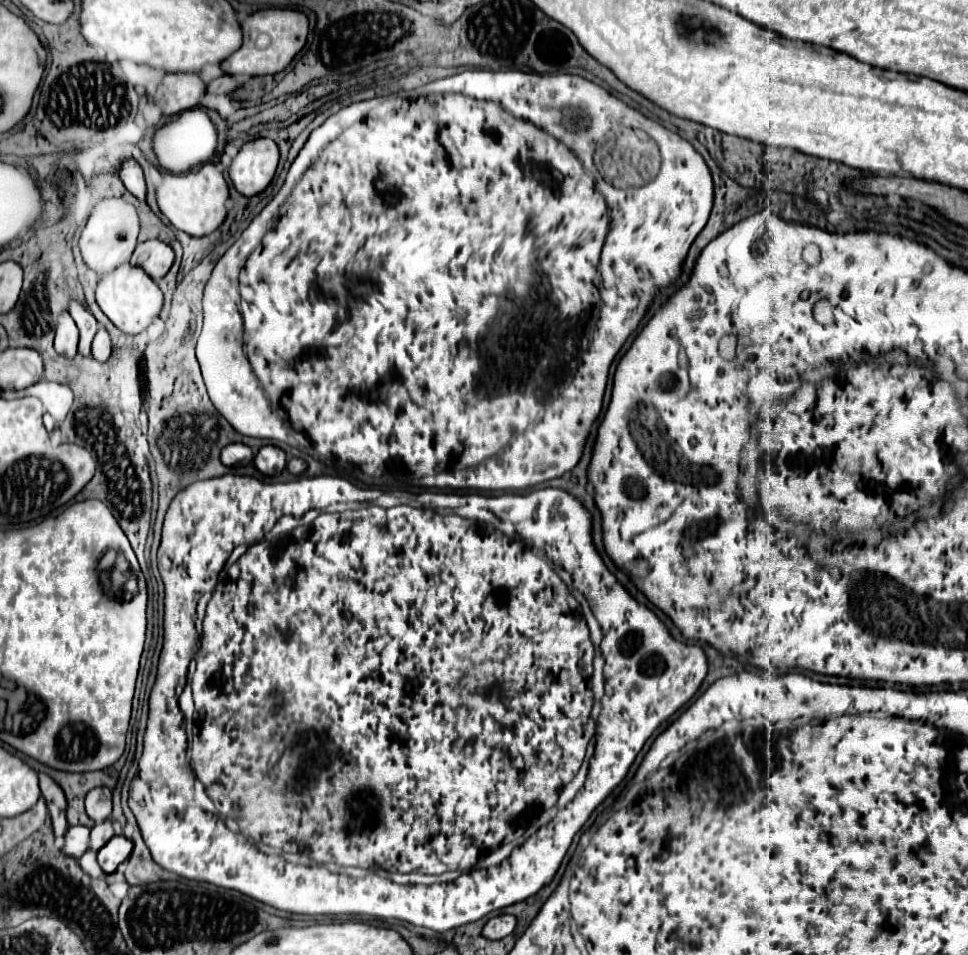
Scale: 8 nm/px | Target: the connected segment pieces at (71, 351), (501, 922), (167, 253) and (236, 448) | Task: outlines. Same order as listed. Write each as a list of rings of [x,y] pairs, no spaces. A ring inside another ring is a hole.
[[[63,313],[57,325],[55,335],[55,351],[63,357],[75,357],[77,355],[77,341],[79,341],[79,329],[75,321],[69,317],[69,313]]]
[[[497,915],[497,917],[491,917],[485,923],[481,935],[485,939],[503,939],[503,937],[507,937],[515,929],[515,923],[517,923],[517,919],[513,915]]]
[[[161,241],[139,243],[133,251],[131,265],[145,269],[153,281],[159,281],[173,265],[173,249]]]
[[[233,443],[233,445],[227,445],[223,451],[221,451],[221,461],[223,465],[227,467],[237,467],[237,465],[249,465],[253,461],[253,451],[251,447],[243,445],[243,443]]]

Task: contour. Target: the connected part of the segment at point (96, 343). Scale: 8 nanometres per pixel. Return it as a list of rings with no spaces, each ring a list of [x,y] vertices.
[[[99,327],[95,339],[93,339],[93,357],[101,363],[105,363],[111,357],[111,339],[105,327]]]

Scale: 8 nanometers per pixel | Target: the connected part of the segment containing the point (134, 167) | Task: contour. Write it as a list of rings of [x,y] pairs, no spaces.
[[[125,159],[125,161],[123,161],[121,179],[123,179],[125,187],[127,187],[139,201],[145,201],[145,199],[147,199],[147,185],[145,185],[143,171],[141,171],[141,167],[139,167],[133,159]]]

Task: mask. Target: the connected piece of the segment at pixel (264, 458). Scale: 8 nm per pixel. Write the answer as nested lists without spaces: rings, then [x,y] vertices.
[[[275,445],[261,447],[259,453],[255,455],[255,467],[263,475],[277,475],[285,469],[285,465],[287,465],[287,455],[283,449],[279,449]]]

